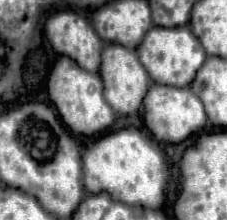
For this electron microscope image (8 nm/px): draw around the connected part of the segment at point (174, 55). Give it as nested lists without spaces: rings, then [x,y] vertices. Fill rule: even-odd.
[[[187,25],[171,27],[171,29],[151,27],[151,33],[147,33],[147,37],[143,37],[143,45],[139,45],[139,49],[135,49],[135,53],[139,55],[139,61],[143,63],[143,67],[147,69],[149,77],[155,83],[175,85],[175,87],[191,85],[199,65],[203,65],[203,61],[207,59],[207,55],[203,53],[203,45],[199,45],[199,39],[191,33],[191,29]]]

